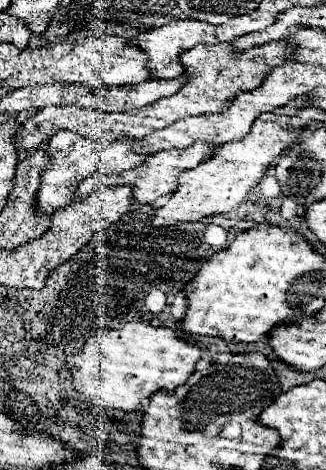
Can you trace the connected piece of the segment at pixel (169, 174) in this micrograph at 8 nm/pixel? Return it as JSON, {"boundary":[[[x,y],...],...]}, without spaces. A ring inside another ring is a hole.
{"boundary":[[[196,142],[196,144],[192,144],[186,150],[156,152],[150,160],[138,164],[132,170],[126,170],[126,172],[120,172],[120,174],[112,174],[112,176],[104,176],[102,182],[104,184],[112,184],[112,186],[116,186],[116,184],[130,184],[130,186],[134,186],[134,200],[136,202],[140,202],[140,204],[154,204],[160,196],[166,196],[172,190],[176,190],[176,186],[178,186],[178,174],[182,170],[198,166],[200,162],[208,160],[212,154],[214,154],[214,148],[208,146],[206,142]]]}

